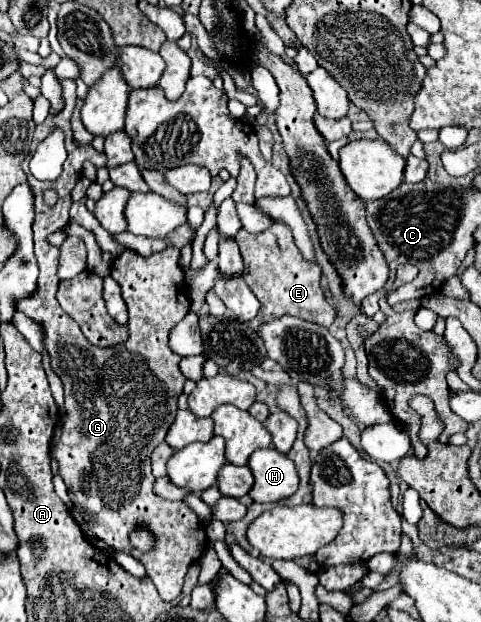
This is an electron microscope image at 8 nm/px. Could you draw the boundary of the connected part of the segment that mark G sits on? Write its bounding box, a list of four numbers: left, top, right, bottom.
[16,80,206,600]

